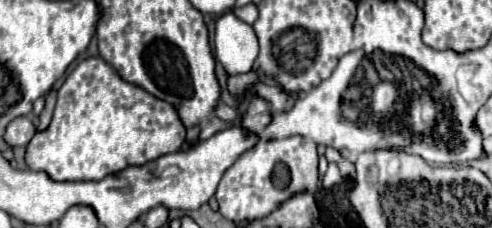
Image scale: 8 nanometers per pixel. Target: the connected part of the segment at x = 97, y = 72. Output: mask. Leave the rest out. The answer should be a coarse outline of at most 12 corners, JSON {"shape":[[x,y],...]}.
{"shape":[[102,56],[60,86],[30,170],[102,180],[178,152],[172,104]]}

